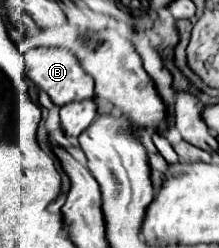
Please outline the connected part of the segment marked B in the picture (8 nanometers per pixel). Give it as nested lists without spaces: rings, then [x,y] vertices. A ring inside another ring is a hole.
[[[36,47],[26,51],[24,59],[26,59],[28,79],[32,79],[42,91],[46,91],[56,105],[66,105],[70,101],[84,101],[94,97],[94,79],[82,69],[78,57],[74,57],[70,49]]]

